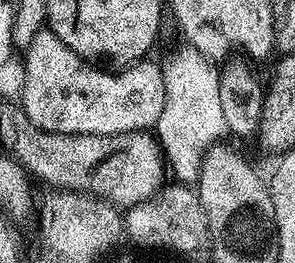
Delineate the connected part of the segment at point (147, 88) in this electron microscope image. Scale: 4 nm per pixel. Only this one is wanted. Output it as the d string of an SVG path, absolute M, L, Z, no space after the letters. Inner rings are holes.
M43 29L24 48L25 80L19 106L44 131L68 135L118 135L156 128L164 103L162 64L142 61L117 70L102 69L85 62L67 49L59 37Z

